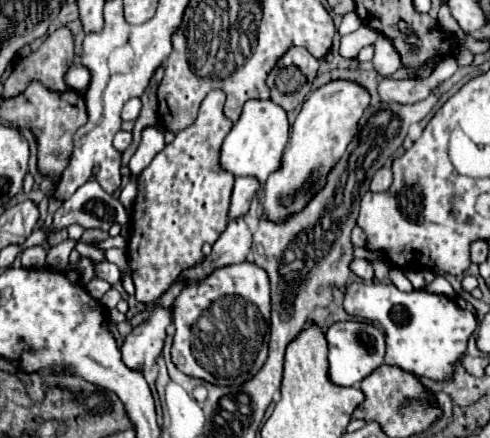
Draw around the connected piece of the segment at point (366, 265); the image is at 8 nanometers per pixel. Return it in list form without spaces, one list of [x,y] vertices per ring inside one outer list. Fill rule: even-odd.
[[[354,258],[352,262],[350,262],[350,268],[352,268],[352,272],[356,274],[356,276],[360,276],[360,278],[364,278],[364,280],[372,280],[374,278],[374,270],[372,270],[372,264],[368,262],[368,260],[360,260],[360,258]]]

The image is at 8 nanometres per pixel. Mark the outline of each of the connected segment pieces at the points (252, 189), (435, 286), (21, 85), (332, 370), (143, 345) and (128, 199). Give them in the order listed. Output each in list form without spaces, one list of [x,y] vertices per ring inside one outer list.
[[[236,178],[234,190],[232,190],[232,200],[230,200],[228,220],[234,220],[234,218],[248,214],[252,198],[254,198],[258,188],[260,188],[260,184],[254,178]]]
[[[436,276],[436,280],[426,286],[426,290],[434,292],[434,294],[442,294],[442,296],[456,296],[454,288],[450,286],[450,282],[444,276]]]
[[[62,26],[62,28],[58,28],[56,32],[52,32],[52,34],[42,42],[42,46],[40,46],[36,52],[32,52],[30,56],[22,58],[22,60],[16,64],[16,68],[14,68],[12,74],[10,74],[10,78],[4,82],[4,92],[2,92],[2,96],[4,96],[4,98],[14,98],[14,96],[18,96],[18,94],[28,86],[30,80],[40,80],[46,88],[50,88],[50,90],[54,90],[54,92],[64,92],[64,90],[66,90],[64,76],[66,76],[68,68],[72,66],[72,62],[74,62],[74,40],[72,40],[72,32],[70,32],[70,28]]]
[[[336,322],[326,330],[328,342],[328,378],[336,386],[358,386],[366,376],[370,376],[378,366],[384,364],[386,342],[380,328],[366,322]]]
[[[156,306],[150,318],[126,336],[122,344],[122,360],[128,368],[148,372],[160,356],[166,340],[166,326],[172,324],[172,308]]]
[[[138,177],[132,178],[121,190],[119,200],[125,208],[131,208],[137,196]]]

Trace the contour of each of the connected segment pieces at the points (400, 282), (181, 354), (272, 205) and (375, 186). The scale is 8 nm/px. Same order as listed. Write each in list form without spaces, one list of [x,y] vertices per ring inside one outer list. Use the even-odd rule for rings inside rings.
[[[391,268],[389,272],[391,282],[401,291],[409,292],[413,290],[410,281],[404,276],[403,271],[399,268]]]
[[[240,262],[214,270],[206,280],[186,286],[174,302],[174,344],[172,360],[188,376],[202,378],[216,386],[240,386],[250,380],[266,362],[270,336],[270,284],[262,268],[252,262]]]
[[[332,80],[326,86],[310,92],[310,96],[302,104],[300,114],[292,124],[290,140],[284,148],[282,166],[274,174],[270,174],[270,178],[264,184],[262,210],[266,220],[286,220],[286,216],[306,208],[316,190],[312,186],[312,174],[320,172],[320,176],[328,176],[332,172],[334,164],[338,164],[350,140],[356,136],[358,120],[362,118],[368,104],[368,92],[360,84],[348,80]]]
[[[384,166],[372,176],[370,190],[372,192],[386,192],[390,188],[390,184],[392,184],[392,170],[388,166]]]

